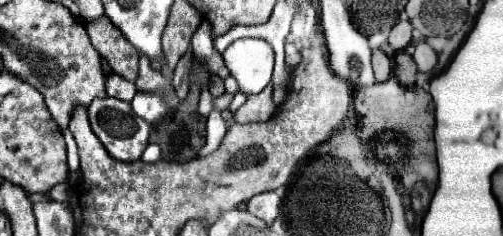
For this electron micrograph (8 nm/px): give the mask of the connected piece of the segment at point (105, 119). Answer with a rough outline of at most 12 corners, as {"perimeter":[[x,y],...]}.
{"perimeter":[[97,98],[93,134],[119,162],[135,162],[151,124],[129,102]]}

